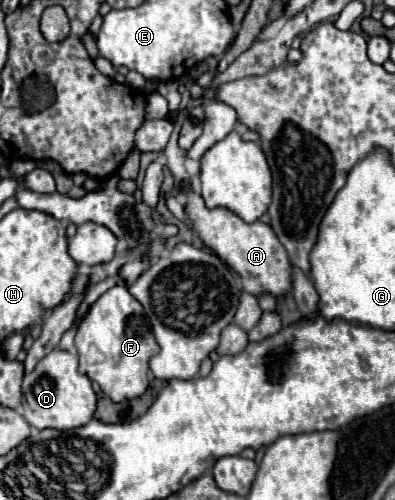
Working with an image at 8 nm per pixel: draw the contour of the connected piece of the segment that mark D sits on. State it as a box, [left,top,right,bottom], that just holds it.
[20,350,96,430]

